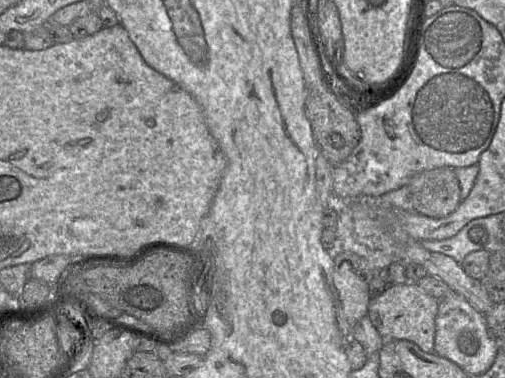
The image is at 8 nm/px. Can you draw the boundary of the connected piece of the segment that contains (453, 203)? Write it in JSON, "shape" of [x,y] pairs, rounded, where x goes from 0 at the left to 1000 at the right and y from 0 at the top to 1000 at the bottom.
{"shape":[[[873,442],[834,452],[814,468],[806,492],[818,553],[832,566],[875,577],[911,540],[911,487],[899,444]]]}

